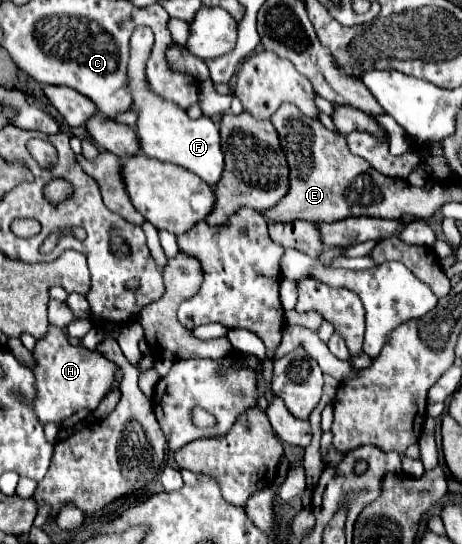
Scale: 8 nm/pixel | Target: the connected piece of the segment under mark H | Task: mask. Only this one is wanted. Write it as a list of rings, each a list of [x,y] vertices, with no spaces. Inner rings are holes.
[[[50,326],[48,334],[36,342],[34,348],[34,376],[38,396],[34,402],[38,420],[42,424],[56,422],[60,428],[70,428],[72,420],[84,420],[88,412],[94,412],[102,398],[112,390],[118,364],[106,360],[96,350],[86,350],[80,346],[70,346],[66,334],[58,326]]]

